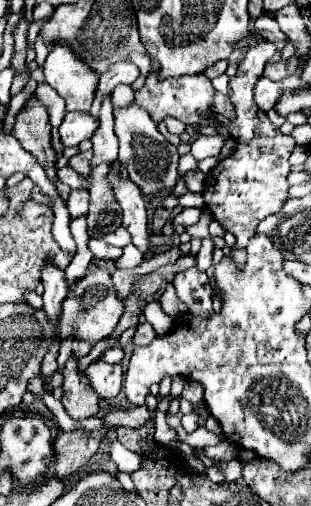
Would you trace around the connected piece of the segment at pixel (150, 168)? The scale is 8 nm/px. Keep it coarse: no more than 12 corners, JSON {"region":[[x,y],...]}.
{"region":[[115,108],[119,162],[143,194],[171,190],[179,154],[149,114]]}

